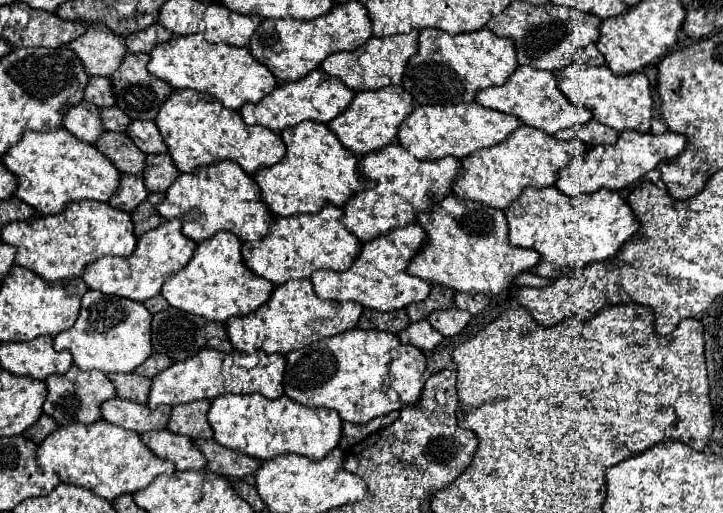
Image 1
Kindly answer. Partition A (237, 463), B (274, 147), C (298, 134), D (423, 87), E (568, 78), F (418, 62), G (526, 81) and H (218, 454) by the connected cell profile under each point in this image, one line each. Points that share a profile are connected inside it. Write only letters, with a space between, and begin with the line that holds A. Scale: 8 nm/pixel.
A H
B
C
D F
E
G

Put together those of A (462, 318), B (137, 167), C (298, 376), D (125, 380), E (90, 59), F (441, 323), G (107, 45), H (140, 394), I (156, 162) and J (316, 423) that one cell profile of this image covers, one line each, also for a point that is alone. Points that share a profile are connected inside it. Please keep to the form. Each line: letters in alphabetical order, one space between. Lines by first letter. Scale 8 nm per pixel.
A F
B
C
D H
E G
I
J

